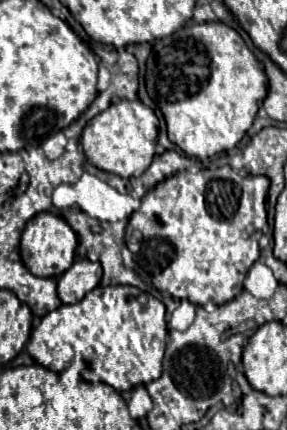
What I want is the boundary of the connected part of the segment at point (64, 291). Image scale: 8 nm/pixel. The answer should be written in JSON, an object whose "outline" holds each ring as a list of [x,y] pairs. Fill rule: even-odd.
{"outline":[[[78,259],[58,279],[58,297],[62,303],[78,303],[88,291],[92,291],[102,279],[100,263]]]}

